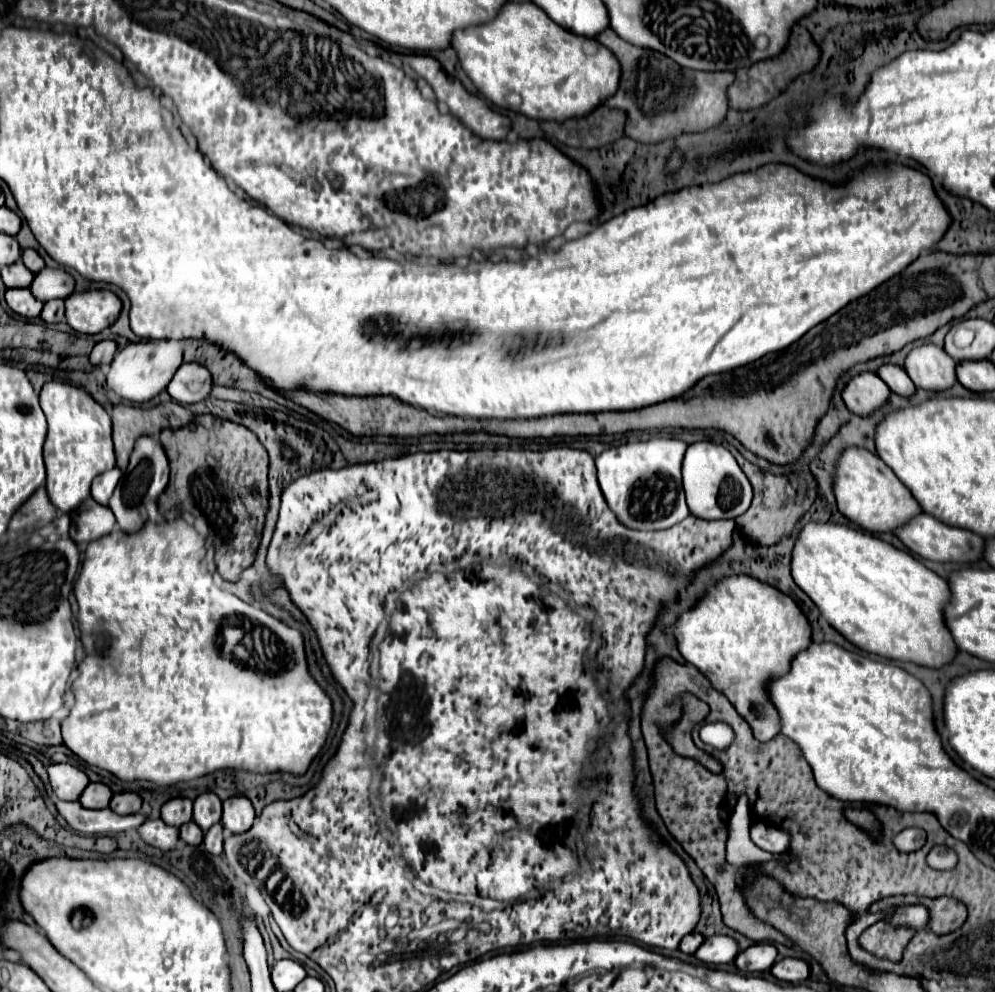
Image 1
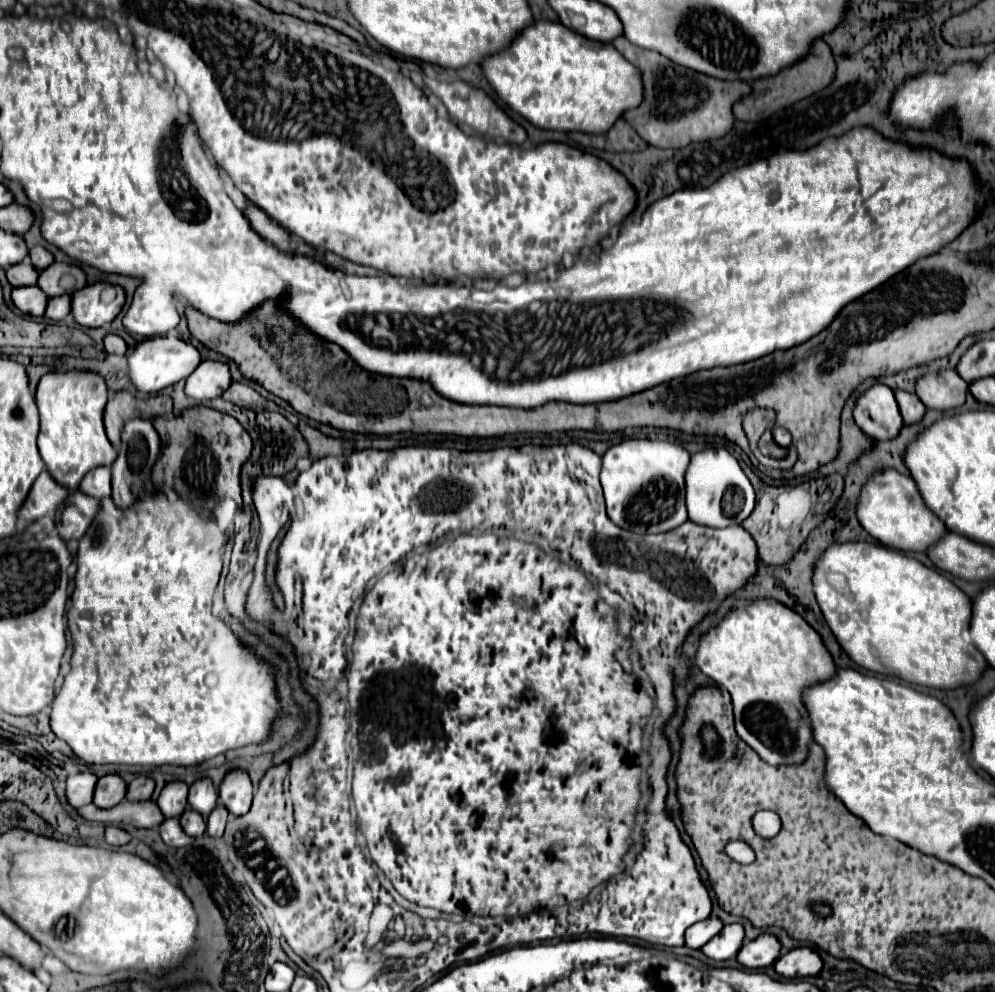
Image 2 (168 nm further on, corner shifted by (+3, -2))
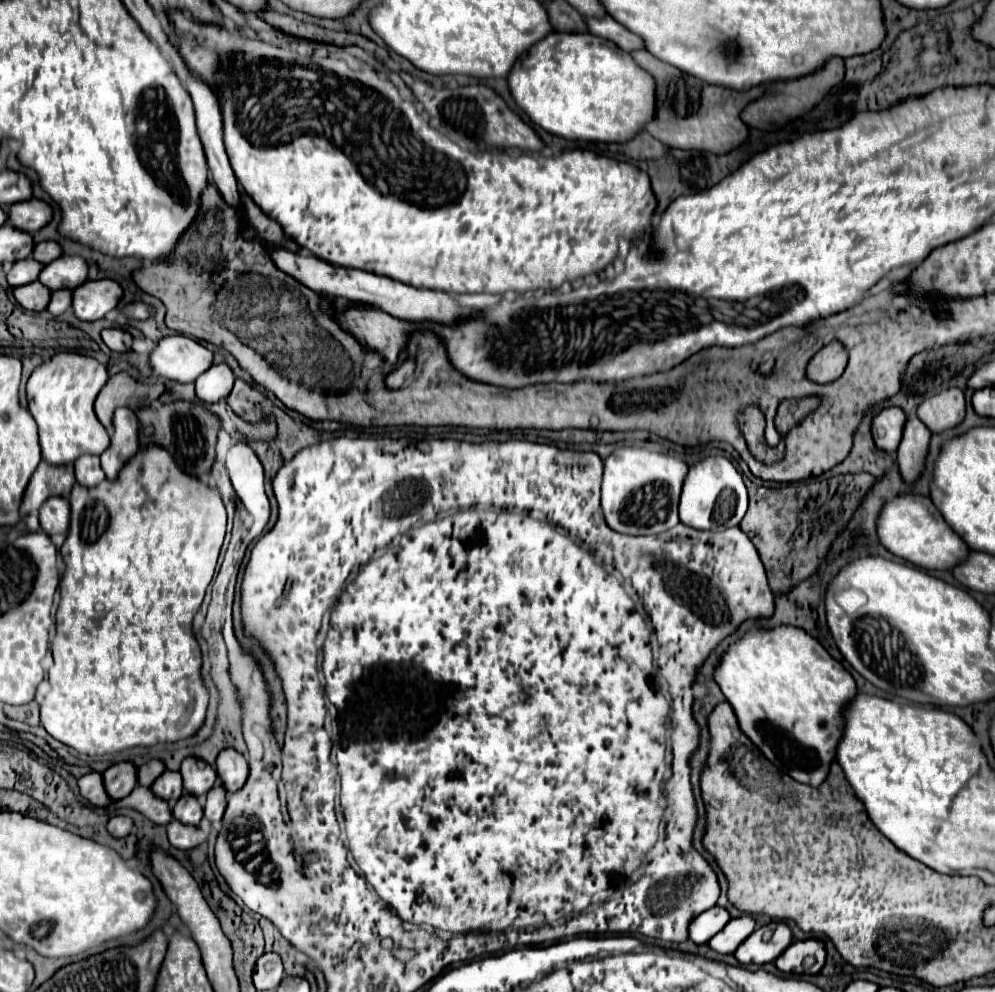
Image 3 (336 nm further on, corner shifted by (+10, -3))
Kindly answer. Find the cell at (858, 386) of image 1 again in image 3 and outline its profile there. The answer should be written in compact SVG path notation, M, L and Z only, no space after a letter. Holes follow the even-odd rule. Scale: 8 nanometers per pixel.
M885 408L875 416L875 420L873 420L873 440L881 450L885 450L885 452L895 452L897 450L897 446L901 442L901 430L905 426L905 418L907 416L901 408Z

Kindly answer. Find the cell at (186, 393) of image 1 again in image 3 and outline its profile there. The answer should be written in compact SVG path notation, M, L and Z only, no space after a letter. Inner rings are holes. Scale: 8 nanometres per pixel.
M215 364L195 380L195 390L199 400L213 404L229 396L233 382L235 382L235 376L231 368L227 364Z

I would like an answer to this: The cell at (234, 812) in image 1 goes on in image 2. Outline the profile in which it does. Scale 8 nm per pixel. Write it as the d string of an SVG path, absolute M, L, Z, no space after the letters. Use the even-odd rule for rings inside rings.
M232 771L220 785L220 803L234 817L242 817L248 813L252 803L252 783L244 771Z

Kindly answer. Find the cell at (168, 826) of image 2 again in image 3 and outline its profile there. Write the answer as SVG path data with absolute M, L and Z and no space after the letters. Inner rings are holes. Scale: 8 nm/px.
M173 820L173 822L167 824L167 836L169 836L169 842L175 848L181 848L181 850L195 848L201 842L207 840L207 834L201 828L197 828L197 826L183 826L177 820Z

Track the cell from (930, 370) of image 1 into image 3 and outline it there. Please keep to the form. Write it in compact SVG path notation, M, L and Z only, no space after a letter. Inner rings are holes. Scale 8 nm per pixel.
M959 388L943 390L919 404L917 416L931 432L951 430L965 418L965 398Z

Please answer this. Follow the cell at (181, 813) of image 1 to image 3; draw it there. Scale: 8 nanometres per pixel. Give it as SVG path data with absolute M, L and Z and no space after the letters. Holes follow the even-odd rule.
M165 770L151 786L153 794L157 794L159 798L165 798L171 806L181 798L183 794L183 784L181 784L181 774L173 772L173 770Z

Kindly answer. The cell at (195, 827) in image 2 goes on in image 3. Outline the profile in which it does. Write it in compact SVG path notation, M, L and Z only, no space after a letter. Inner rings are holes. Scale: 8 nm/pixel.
M183 794L175 808L173 808L173 816L175 820L183 822L183 824L193 824L197 826L199 820L203 818L203 806L201 806L201 800L199 798L193 798L191 794Z

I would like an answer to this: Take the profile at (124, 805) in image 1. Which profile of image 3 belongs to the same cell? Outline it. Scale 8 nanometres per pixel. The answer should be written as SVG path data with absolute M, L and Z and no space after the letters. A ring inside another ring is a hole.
M157 758L149 760L147 764L143 764L143 766L139 768L139 784L141 784L141 786L151 786L151 784L155 782L155 778L157 778L163 770L165 770L163 760L157 760Z

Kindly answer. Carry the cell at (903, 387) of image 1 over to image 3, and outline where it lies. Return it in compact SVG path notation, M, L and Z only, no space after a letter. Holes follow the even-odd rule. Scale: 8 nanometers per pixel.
M909 416L905 424L903 440L897 450L897 464L903 482L915 482L917 476L923 474L929 440L931 440L931 432L927 430L927 426L917 416Z

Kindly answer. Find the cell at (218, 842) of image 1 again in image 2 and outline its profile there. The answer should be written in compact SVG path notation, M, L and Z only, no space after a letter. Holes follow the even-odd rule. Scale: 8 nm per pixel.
M218 805L212 813L210 813L210 817L206 819L206 823L208 823L208 835L210 837L214 837L214 839L218 839L218 837L222 837L222 833L224 833L224 827L226 827L226 817L228 817L228 811L224 809L224 805Z

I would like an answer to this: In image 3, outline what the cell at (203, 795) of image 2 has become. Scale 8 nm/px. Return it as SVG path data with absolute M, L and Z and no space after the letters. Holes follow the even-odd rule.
M189 756L181 762L179 772L183 776L183 790L189 794L195 794L195 796L207 794L217 780L215 768L207 762L201 762L201 758L193 758L193 756Z

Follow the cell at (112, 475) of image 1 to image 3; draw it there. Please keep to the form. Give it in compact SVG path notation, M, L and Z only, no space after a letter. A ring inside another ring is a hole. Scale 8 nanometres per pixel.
M85 454L81 458L77 458L75 462L75 478L81 486L97 486L99 482L105 480L105 474L101 470L101 464L99 464L99 456L91 456L91 454Z

